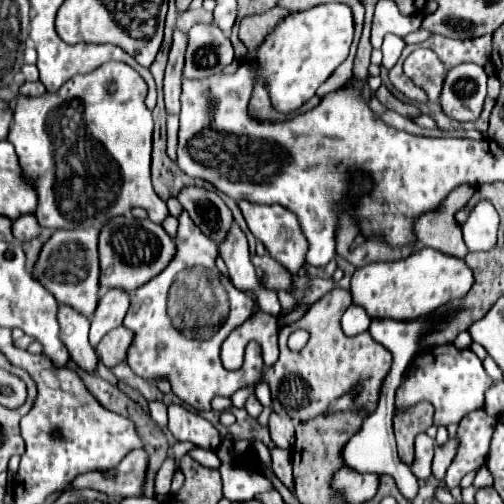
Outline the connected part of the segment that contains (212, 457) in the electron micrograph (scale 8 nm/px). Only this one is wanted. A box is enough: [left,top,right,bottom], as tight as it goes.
[192,448,221,469]

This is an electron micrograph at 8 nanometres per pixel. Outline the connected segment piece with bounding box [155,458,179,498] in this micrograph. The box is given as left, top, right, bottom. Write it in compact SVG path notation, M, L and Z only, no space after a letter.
M167 458L167 460L163 462L163 466L159 468L159 472L157 472L157 476L155 476L155 498L159 498L159 496L169 496L169 492L171 492L171 476L173 476L173 472L175 472L177 468L179 468L177 462L173 462L171 458Z

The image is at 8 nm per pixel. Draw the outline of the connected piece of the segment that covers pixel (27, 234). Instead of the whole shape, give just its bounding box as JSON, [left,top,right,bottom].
[13,214,39,242]

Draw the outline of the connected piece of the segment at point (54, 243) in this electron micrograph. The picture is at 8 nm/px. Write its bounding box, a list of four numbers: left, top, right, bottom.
[33,228,99,316]

